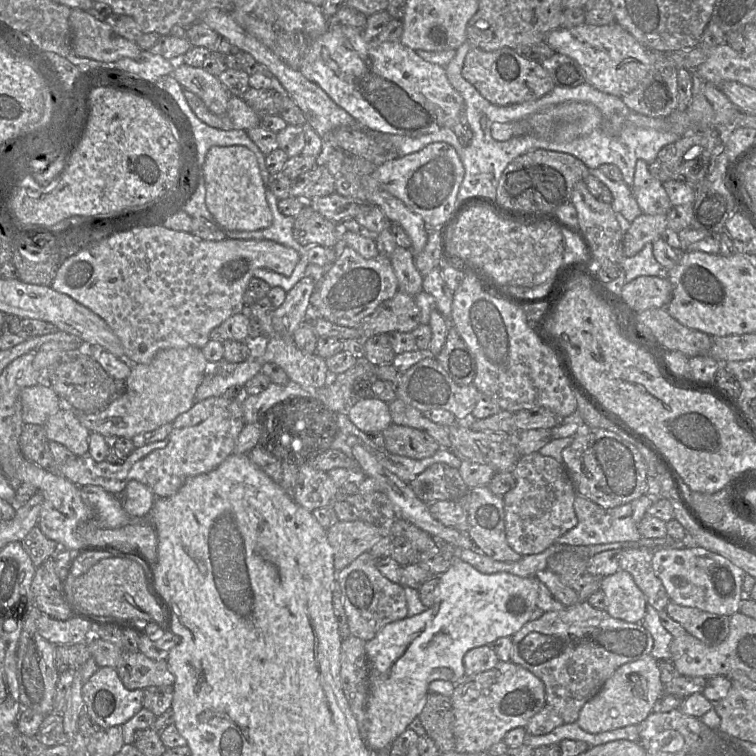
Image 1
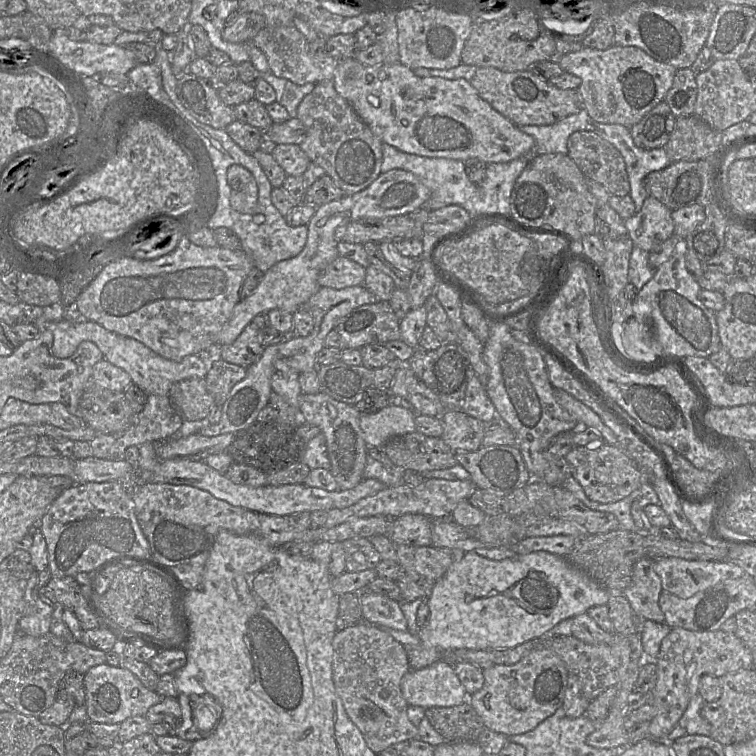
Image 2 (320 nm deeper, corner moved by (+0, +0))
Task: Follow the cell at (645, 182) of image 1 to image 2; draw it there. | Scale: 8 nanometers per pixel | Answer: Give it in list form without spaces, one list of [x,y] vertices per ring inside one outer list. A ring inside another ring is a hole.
[[[651,195],[638,213],[625,220],[625,227],[634,246],[647,252],[674,235],[675,229],[672,211]]]

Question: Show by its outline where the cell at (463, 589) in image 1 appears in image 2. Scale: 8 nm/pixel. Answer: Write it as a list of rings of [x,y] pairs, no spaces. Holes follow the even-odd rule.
[[[476,551],[466,552],[463,558],[449,567],[446,573],[438,579],[430,596],[427,598],[429,607],[429,618],[424,627],[418,631],[420,644],[416,647],[407,647],[407,656],[410,670],[419,670],[430,666],[431,664],[443,660],[443,656],[458,649],[468,649],[477,651],[492,651],[496,649],[510,649],[525,642],[539,639],[546,635],[555,625],[564,619],[573,618],[578,614],[586,613],[593,606],[607,605],[611,593],[599,586],[586,572],[574,566],[566,557],[558,556],[546,551],[537,551],[524,555],[516,555],[504,560],[490,560],[482,557]]]

